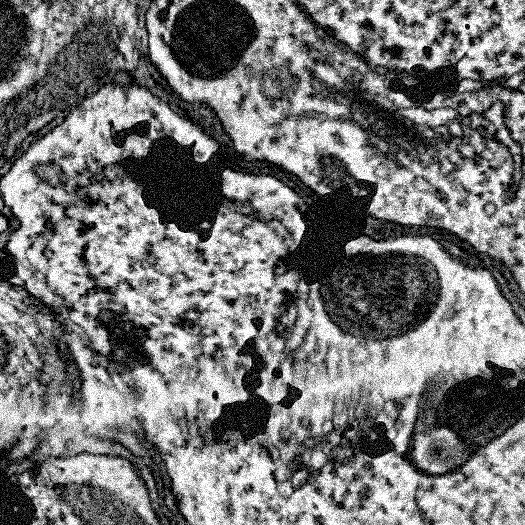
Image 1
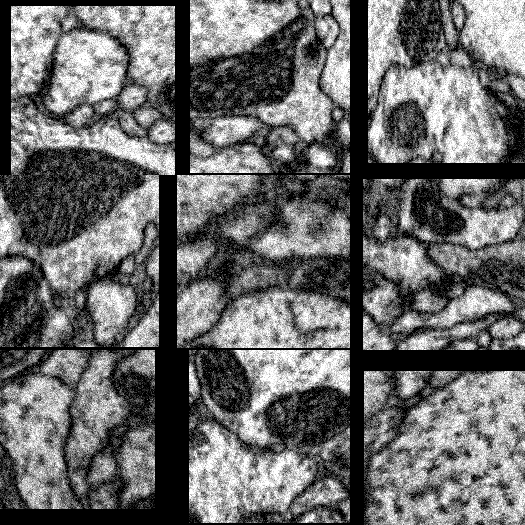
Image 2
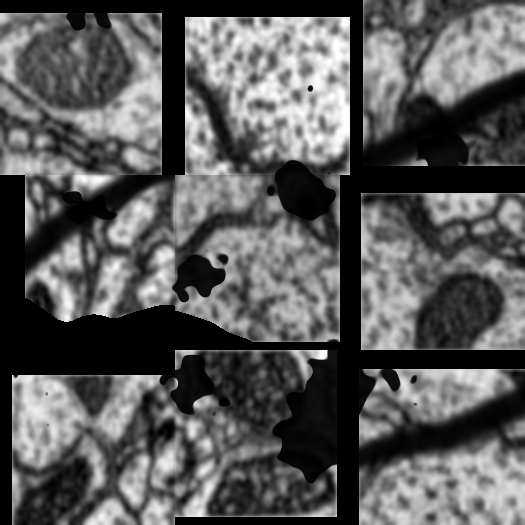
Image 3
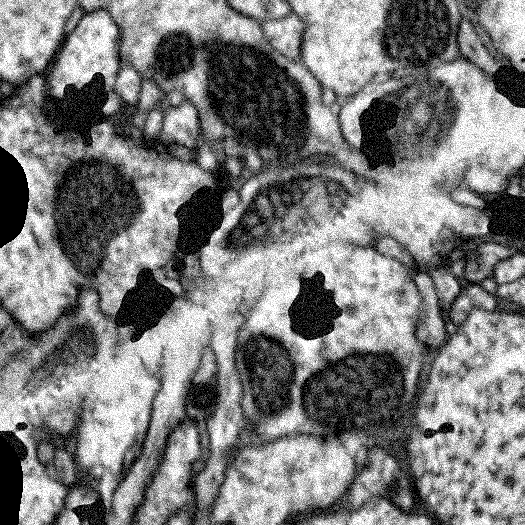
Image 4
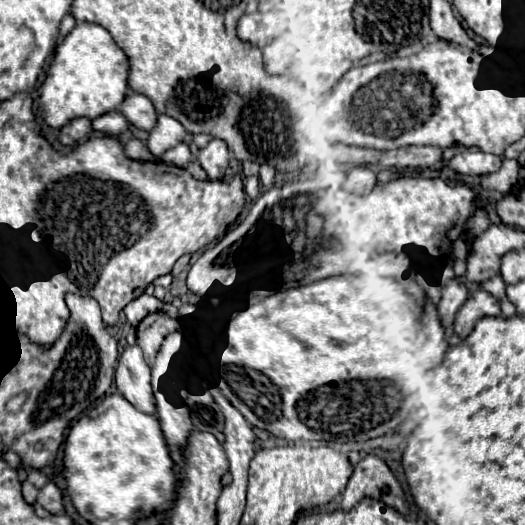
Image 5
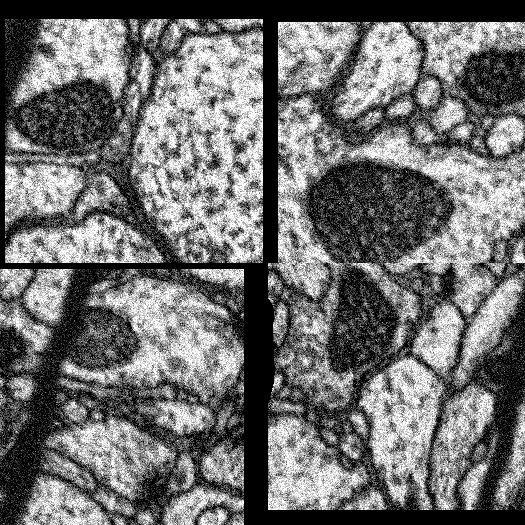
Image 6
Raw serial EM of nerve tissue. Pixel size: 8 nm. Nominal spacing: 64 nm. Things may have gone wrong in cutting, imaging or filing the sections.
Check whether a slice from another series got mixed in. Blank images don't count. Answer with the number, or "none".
1

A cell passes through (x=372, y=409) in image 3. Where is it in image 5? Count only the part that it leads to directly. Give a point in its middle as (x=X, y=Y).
(x=389, y=264)

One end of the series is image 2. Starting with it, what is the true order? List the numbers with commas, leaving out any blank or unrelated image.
2, 6, 5, 4, 3

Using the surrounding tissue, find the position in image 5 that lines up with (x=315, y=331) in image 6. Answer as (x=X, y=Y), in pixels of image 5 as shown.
(x=33, y=371)

